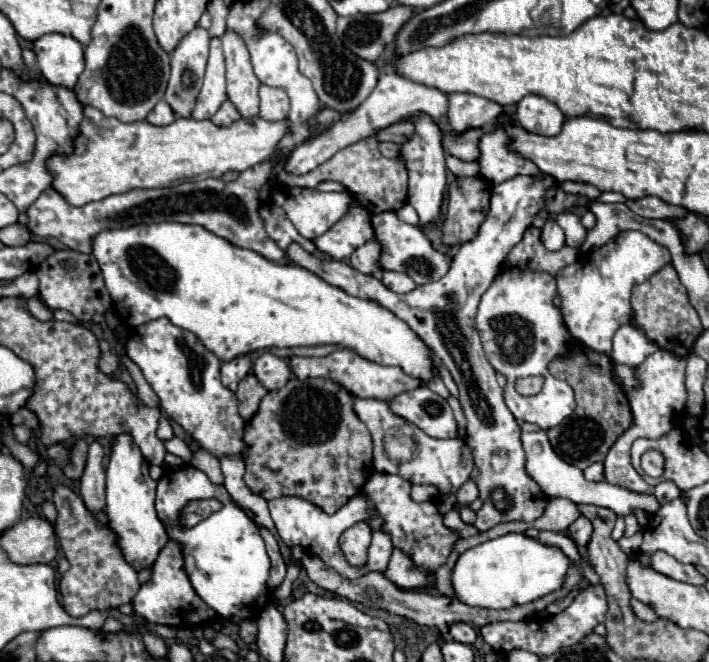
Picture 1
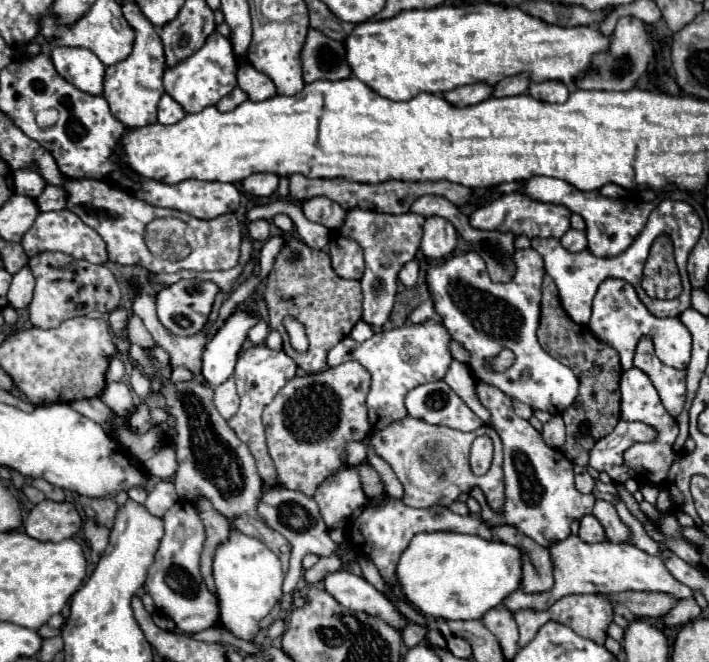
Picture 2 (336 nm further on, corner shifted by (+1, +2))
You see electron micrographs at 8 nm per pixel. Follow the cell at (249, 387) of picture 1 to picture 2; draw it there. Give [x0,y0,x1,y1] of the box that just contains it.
[228,346,296,486]

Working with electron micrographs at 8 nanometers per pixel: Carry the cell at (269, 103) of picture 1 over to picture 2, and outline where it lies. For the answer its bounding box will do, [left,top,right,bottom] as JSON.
[238,62,276,102]

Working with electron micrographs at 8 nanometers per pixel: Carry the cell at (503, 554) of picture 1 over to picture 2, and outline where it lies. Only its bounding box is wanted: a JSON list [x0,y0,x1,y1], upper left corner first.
[396,532,522,620]

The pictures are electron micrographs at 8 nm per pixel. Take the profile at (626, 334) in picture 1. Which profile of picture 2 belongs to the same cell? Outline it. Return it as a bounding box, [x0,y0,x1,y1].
[588,278,692,370]

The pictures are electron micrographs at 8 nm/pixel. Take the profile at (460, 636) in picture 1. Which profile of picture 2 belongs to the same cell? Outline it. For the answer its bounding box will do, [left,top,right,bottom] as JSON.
[504,536,692,612]

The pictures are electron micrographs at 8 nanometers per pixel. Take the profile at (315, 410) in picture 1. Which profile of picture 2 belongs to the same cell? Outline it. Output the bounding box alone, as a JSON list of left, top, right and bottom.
[264,362,370,496]

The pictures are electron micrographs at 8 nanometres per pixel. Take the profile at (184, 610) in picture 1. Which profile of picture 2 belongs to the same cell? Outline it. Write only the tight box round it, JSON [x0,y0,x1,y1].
[144,502,218,634]

